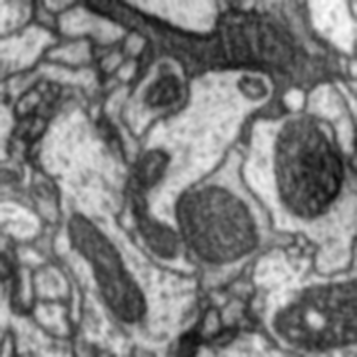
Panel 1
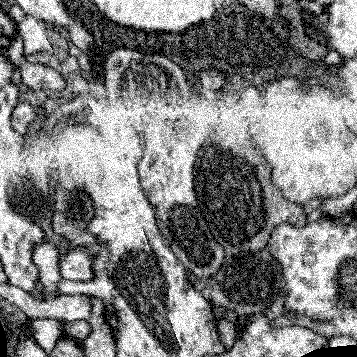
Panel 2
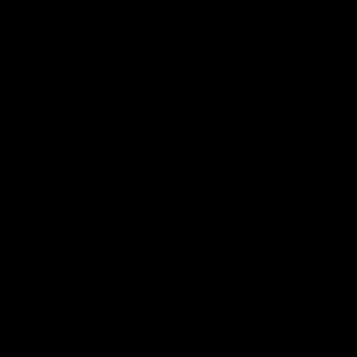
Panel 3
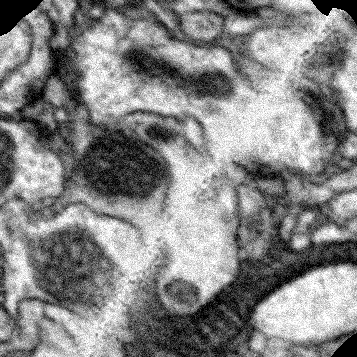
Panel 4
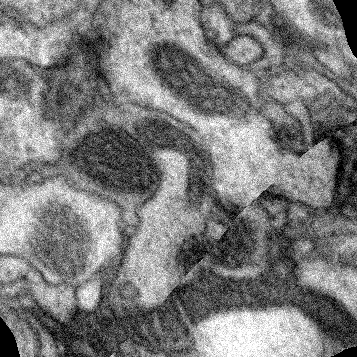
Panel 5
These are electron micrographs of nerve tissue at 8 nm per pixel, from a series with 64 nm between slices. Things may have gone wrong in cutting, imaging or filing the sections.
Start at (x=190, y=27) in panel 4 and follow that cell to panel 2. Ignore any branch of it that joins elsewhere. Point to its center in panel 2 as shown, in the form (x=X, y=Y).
(x=66, y=308)

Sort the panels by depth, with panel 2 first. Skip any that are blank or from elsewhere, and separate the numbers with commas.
2, 5, 1, 4

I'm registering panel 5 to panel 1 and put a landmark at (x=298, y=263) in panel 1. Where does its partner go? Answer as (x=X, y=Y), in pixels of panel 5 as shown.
(x=28, y=154)

